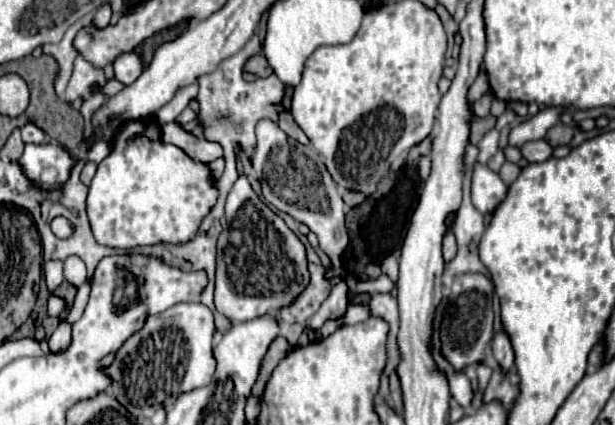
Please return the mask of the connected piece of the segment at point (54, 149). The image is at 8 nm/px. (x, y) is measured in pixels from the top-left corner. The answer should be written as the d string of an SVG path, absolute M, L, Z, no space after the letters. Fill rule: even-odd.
M56 142L44 144L26 144L20 158L24 174L40 188L50 190L60 186L72 168L72 158Z

